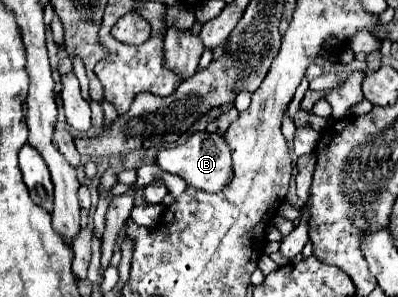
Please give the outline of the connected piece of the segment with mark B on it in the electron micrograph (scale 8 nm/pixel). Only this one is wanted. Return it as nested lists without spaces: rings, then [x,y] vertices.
[[[197,131],[193,133],[183,145],[179,147],[171,147],[171,149],[161,149],[157,153],[157,165],[171,173],[171,175],[179,175],[181,179],[185,179],[187,185],[195,187],[195,189],[203,189],[207,193],[217,193],[221,191],[227,181],[231,179],[233,171],[231,171],[231,151],[225,145],[225,141],[221,139],[221,135],[209,135],[205,131]]]

